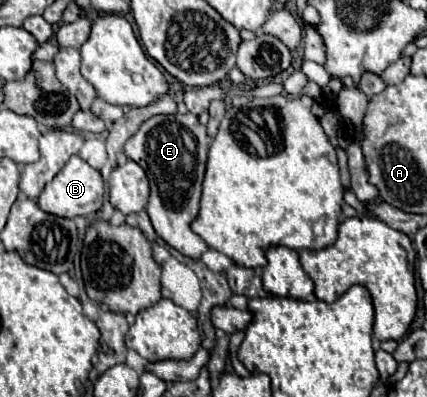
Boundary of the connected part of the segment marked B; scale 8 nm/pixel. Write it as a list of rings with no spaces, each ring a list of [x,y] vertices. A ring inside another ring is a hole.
[[[71,156],[69,162],[61,168],[61,172],[43,188],[37,204],[41,210],[49,214],[75,218],[75,216],[95,214],[103,204],[103,194],[105,194],[105,188],[103,188],[101,174],[93,166],[89,166],[85,160],[81,160],[79,156]]]

